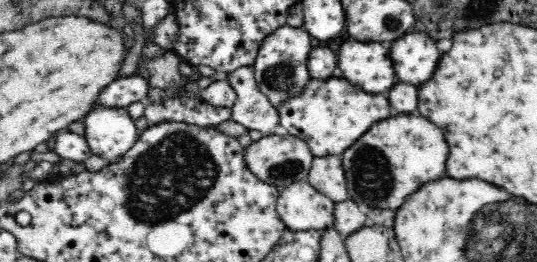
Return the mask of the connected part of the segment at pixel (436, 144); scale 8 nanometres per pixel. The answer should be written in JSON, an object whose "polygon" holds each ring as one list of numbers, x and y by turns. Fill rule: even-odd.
{"polygon":[[399,116,379,122,339,157,344,164,349,199,365,209,397,210,421,186,445,176,449,146,443,130,433,122,421,116]]}

